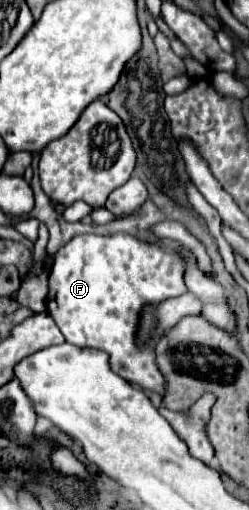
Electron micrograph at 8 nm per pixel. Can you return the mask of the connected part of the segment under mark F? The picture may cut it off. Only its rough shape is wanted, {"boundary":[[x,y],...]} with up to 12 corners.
{"boundary":[[77,235],[47,309],[67,343],[109,353],[159,395],[139,311],[183,295],[183,263],[131,235]]}

